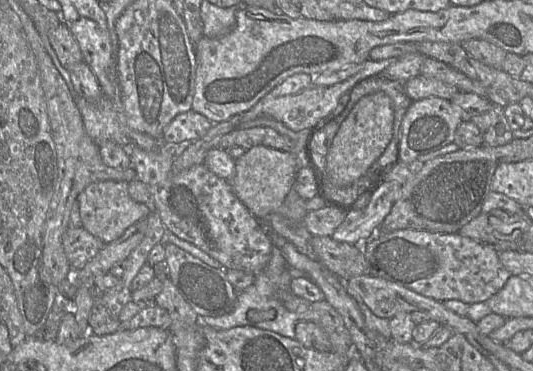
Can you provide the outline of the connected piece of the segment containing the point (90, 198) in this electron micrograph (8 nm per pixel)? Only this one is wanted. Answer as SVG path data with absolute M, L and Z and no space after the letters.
M105 180L89 184L77 198L81 225L90 234L100 239L104 245L119 239L135 223L144 220L151 207L134 201L128 192L129 183Z

